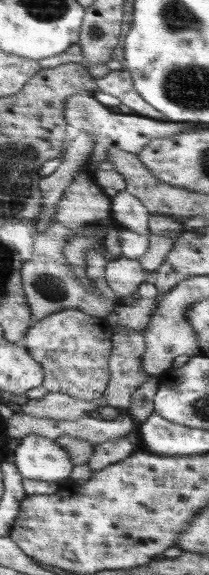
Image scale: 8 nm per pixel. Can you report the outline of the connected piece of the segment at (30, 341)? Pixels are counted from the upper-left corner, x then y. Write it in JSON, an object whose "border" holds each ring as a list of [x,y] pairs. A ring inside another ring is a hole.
{"border":[[[66,309],[61,312],[56,312],[50,316],[46,316],[46,318],[40,318],[34,321],[34,324],[27,330],[25,340],[22,341],[22,344],[25,345],[26,349],[28,349],[28,353],[34,357],[34,360],[38,361],[40,365],[42,365],[42,369],[44,369],[44,380],[41,384],[46,390],[49,392],[62,392],[66,393],[70,396],[76,398],[89,398],[95,399],[100,397],[104,390],[106,390],[107,384],[110,380],[110,371],[108,366],[108,358],[110,358],[110,354],[112,354],[112,338],[113,328],[111,324],[108,322],[107,319],[101,319],[100,317],[93,317],[88,315],[87,313],[73,310],[73,309]]]}

